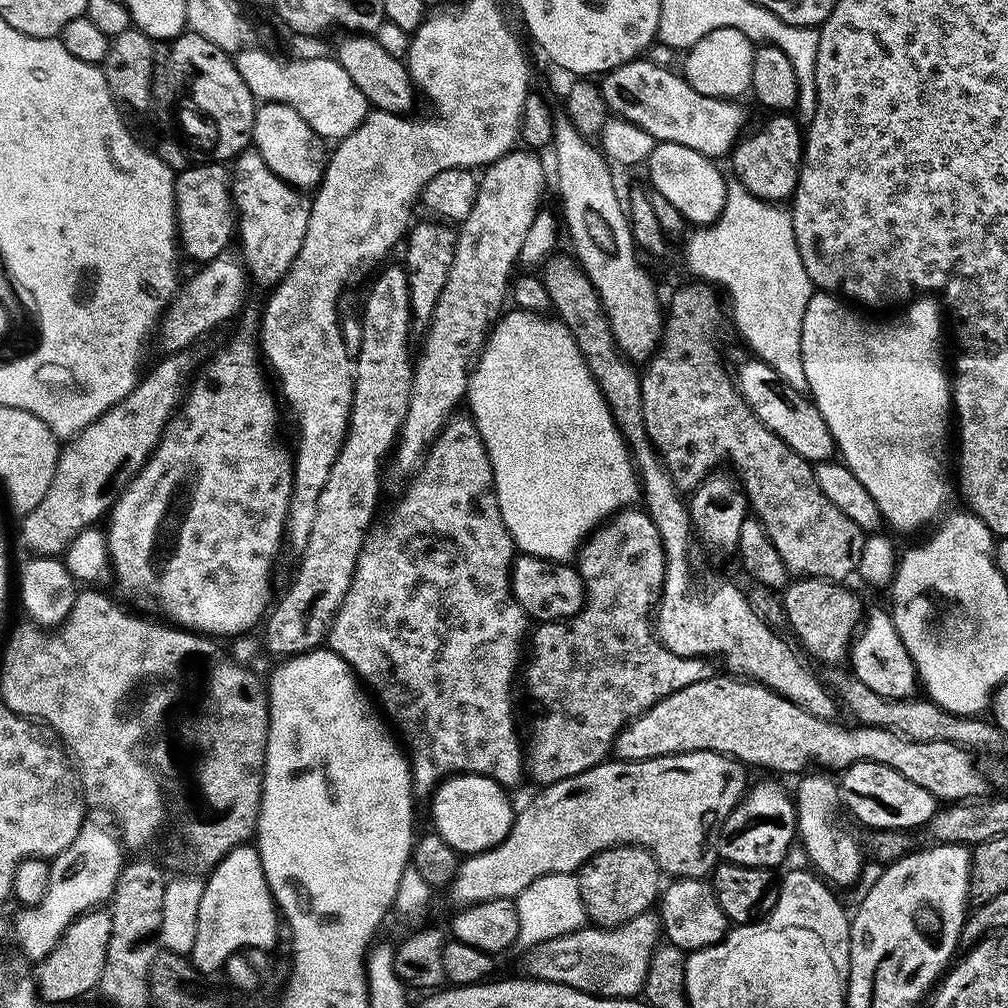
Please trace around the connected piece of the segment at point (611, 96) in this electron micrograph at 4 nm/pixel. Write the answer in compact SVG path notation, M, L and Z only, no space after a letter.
M637 58L629 64L618 66L614 71L607 73L598 85L609 113L613 117L634 122L642 130L646 130L646 134L650 134L653 141L690 146L690 150L698 150L709 158L727 157L736 147L737 140L741 139L742 133L745 131L745 129L743 130L743 106L735 99L703 96L694 90L693 86L687 84L683 75L676 73L675 76L671 72L672 70L668 66L653 64L647 58Z

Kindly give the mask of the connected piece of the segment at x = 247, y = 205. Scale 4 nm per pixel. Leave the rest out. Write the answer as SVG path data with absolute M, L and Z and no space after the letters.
M252 146L230 164L232 203L238 217L238 244L244 247L242 259L253 281L275 286L290 270L310 222L312 201L301 189L274 174L262 154Z

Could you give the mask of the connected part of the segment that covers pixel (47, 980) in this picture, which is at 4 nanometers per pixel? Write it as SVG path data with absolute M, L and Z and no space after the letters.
M93 910L82 913L58 938L54 950L39 961L40 968L34 973L34 979L45 1001L56 1004L68 1004L88 991L95 989L102 978L102 966L106 966L106 946L110 946L111 911Z

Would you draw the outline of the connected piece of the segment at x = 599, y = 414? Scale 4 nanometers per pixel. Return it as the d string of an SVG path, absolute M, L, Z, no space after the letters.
M519 310L511 311L505 311L497 319L494 327L488 333L488 339L484 341L484 347L473 367L472 375L468 378L466 404L472 407L470 415L476 421L478 430L484 439L494 474L492 486L496 489L502 522L506 522L508 533L512 535L513 545L526 556L541 556L544 560L568 562L577 555L580 545L584 543L593 529L605 523L619 510L635 505L641 499L640 481L636 475L636 469L632 466L632 456L628 452L628 441L620 433L620 427L614 422L612 410L604 401L600 387L597 386L595 378L590 374L586 362L581 358L570 330L566 330L566 326L561 324L559 319L547 320L549 317L544 314Z

